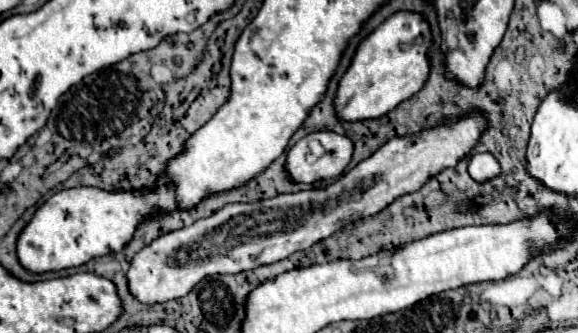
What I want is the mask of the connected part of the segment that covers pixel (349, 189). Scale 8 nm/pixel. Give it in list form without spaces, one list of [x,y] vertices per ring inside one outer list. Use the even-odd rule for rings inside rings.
[[[476,113],[454,125],[440,125],[440,127],[416,133],[416,135],[394,137],[392,141],[382,145],[374,155],[370,155],[368,159],[358,163],[354,169],[344,173],[342,179],[328,185],[326,189],[310,189],[310,191],[300,191],[300,193],[292,193],[292,195],[278,195],[278,197],[264,199],[258,203],[226,205],[224,209],[216,211],[212,217],[200,219],[190,227],[166,233],[166,235],[154,239],[142,251],[138,251],[128,269],[130,291],[142,303],[150,303],[150,305],[162,303],[162,301],[170,301],[170,299],[188,295],[192,291],[192,287],[198,281],[202,281],[204,277],[252,271],[256,267],[282,261],[296,251],[310,249],[314,243],[330,237],[344,225],[382,211],[384,205],[390,205],[396,197],[420,189],[432,175],[440,173],[446,167],[456,165],[458,159],[462,159],[470,153],[470,149],[476,145],[478,137],[482,135],[484,129],[486,129],[486,117],[484,117],[484,113]]]

